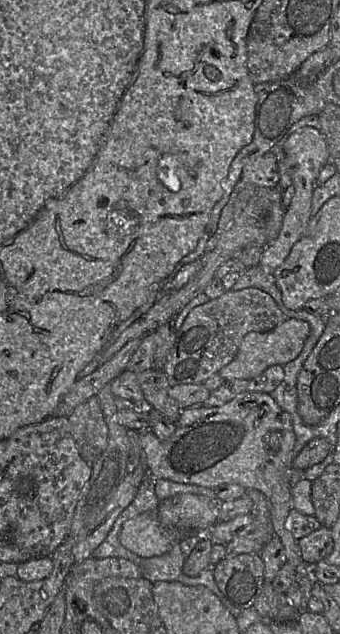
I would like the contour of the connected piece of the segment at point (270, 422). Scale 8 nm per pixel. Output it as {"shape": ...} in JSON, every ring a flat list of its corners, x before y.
{"shape":[[258,391,242,392,219,407,201,405,183,409,174,434,166,441,159,440,151,431,140,431,147,473,155,479,212,489,234,483,246,490,262,492,270,502,274,534,283,544,287,561,295,566,295,581,302,591,301,611,306,610,313,597,313,566,303,561,298,541,288,529,288,515,292,509,291,487,304,479,304,470,292,468,296,436,291,415,269,393]]}

